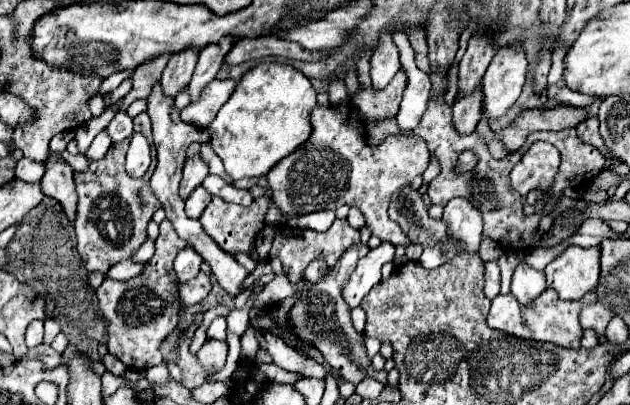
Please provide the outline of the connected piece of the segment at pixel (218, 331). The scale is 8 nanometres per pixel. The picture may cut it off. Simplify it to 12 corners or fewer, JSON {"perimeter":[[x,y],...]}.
{"perimeter":[[215,318],[207,329],[208,338],[226,341],[226,318]]}

